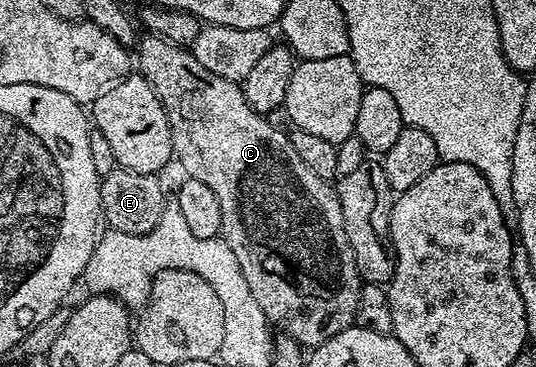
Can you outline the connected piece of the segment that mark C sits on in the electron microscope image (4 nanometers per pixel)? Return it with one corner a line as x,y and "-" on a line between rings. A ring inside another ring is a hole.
145,33
139,39
139,50
138,70
144,79
152,85
158,100
164,106
168,117
175,161
177,163
180,161
181,168
185,170
183,173
187,177
202,180
202,184
207,184
214,191
214,196
218,199
218,208
222,208
220,234
225,244
230,248
230,252
234,252
234,260
238,260
238,268
242,268
242,276
246,276
246,284
250,284
250,292
254,295
254,300
258,300
258,308
262,308
268,323
275,327
281,335
293,338
295,342
299,342
305,348
321,346
326,340
338,336
338,332
353,326
358,312
362,279
356,267
354,252
350,248
350,240
346,236
346,228
342,220
342,204
338,200
333,183
322,180
322,176
314,176
314,172
310,172
310,168
306,168
306,164
302,164
298,152
294,152
291,137
287,133
283,134
285,131
281,127
275,126
265,115
254,112
254,108
250,108
250,104
246,100
243,89
237,83
226,80
222,76
214,76
214,72
210,72
210,68
202,68
202,64
198,64
191,49
176,46
165,38
159,38
157,34

